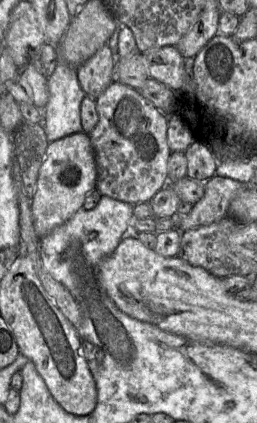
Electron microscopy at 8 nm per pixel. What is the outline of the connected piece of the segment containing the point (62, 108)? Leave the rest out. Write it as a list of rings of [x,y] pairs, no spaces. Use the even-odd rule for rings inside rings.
[[[59,55],[58,64],[53,74],[48,78],[49,99],[43,110],[43,127],[48,142],[54,142],[65,136],[82,132],[80,107],[85,93],[82,90],[78,77],[77,69]]]

